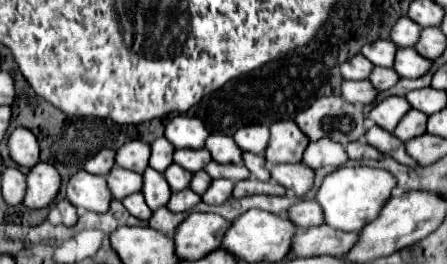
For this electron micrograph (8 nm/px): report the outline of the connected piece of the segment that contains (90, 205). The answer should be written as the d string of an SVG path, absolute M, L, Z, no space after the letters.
M78 171L70 177L66 185L66 197L74 207L94 213L106 213L112 201L106 179L102 175L90 175L86 171Z

